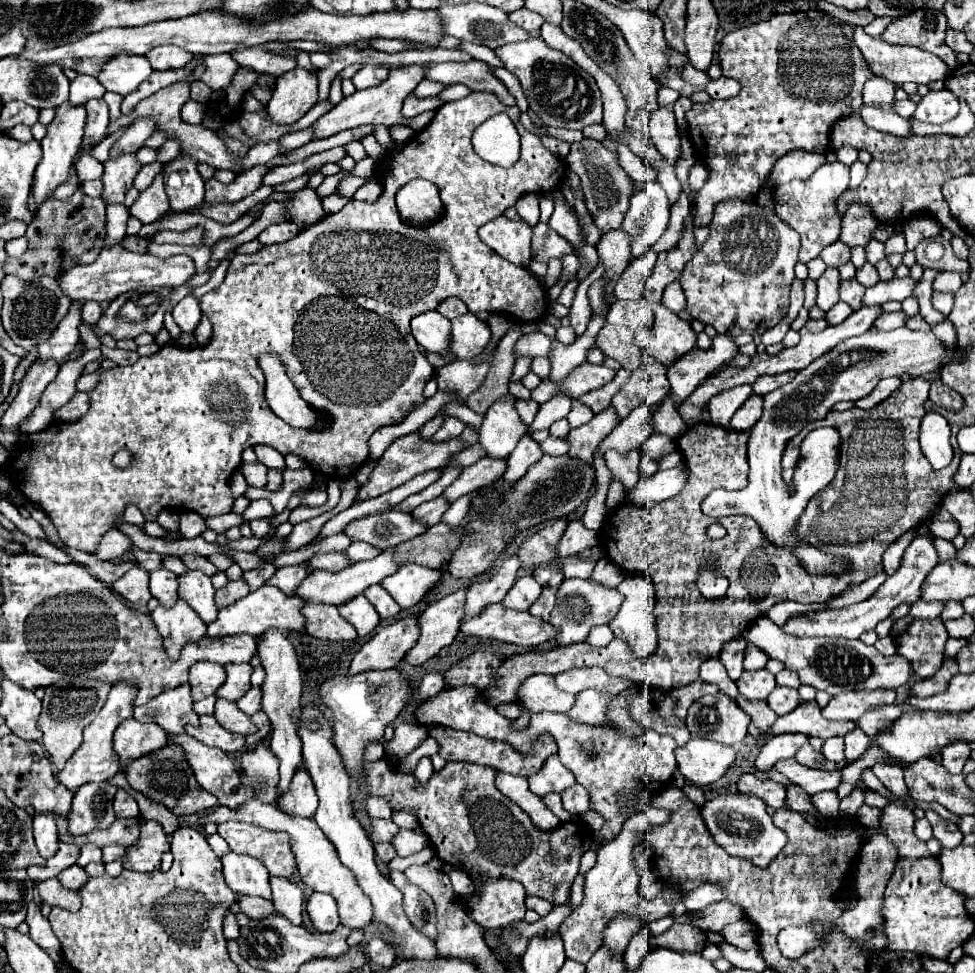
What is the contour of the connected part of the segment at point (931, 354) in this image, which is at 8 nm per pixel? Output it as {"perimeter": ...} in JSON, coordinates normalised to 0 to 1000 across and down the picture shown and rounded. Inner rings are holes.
{"perimeter":[[[929,336],[911,340],[911,342],[890,340],[890,342],[884,342],[882,346],[872,346],[870,350],[862,350],[862,355],[853,359],[853,363],[845,363],[845,367],[839,367],[837,371],[833,371],[833,375],[818,381],[812,394],[806,394],[782,408],[784,418],[790,424],[782,424],[782,431],[769,441],[767,501],[755,507],[747,507],[741,503],[730,505],[720,515],[720,525],[732,531],[753,529],[753,527],[769,529],[779,540],[784,552],[792,560],[800,564],[810,564],[816,570],[816,575],[823,579],[827,589],[853,591],[853,593],[872,589],[874,581],[870,575],[853,572],[851,568],[845,568],[837,564],[835,560],[825,558],[825,554],[816,552],[816,540],[823,525],[827,523],[831,513],[853,494],[859,482],[859,459],[862,459],[859,443],[855,439],[843,439],[843,441],[831,443],[825,449],[823,459],[821,459],[823,470],[814,482],[814,496],[817,498],[814,509],[804,503],[804,496],[800,490],[800,466],[804,464],[806,455],[814,447],[818,447],[829,435],[837,431],[845,431],[855,414],[878,412],[890,406],[898,398],[898,394],[907,387],[956,383],[968,377],[976,367],[981,367],[978,359],[970,363],[970,359],[958,346],[956,340],[946,342],[946,340],[933,340]]]}

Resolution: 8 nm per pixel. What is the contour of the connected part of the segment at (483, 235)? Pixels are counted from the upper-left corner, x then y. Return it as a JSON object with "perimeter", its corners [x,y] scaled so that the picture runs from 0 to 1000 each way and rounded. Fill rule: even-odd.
{"perimeter":[[[513,221],[507,227],[494,231],[490,242],[501,254],[505,254],[513,264],[525,268],[527,272],[542,274],[542,270],[546,268],[546,233],[535,225],[527,227]]]}

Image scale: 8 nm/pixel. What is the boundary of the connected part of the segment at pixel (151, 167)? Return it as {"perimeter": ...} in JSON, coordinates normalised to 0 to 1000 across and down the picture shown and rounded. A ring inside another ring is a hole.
{"perimeter":[[[162,165],[152,168],[152,170],[146,170],[146,174],[142,176],[142,180],[139,180],[139,184],[137,184],[137,192],[139,192],[142,196],[146,196],[146,194],[152,192],[152,190],[158,186],[158,182],[164,180],[164,178],[166,178],[166,168],[162,168]]]}

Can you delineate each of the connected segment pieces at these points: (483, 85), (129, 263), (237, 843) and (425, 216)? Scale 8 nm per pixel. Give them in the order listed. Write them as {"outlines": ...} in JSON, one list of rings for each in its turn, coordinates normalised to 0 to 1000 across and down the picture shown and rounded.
{"outlines":[[[[480,63],[480,65],[437,65],[435,67],[435,81],[449,83],[453,87],[476,85],[482,94],[501,94],[507,96],[513,106],[525,108],[527,102],[523,100],[521,91],[505,77],[501,65]]],[[[125,252],[107,254],[103,264],[92,272],[78,272],[59,285],[62,295],[74,309],[117,309],[123,301],[142,295],[183,295],[199,283],[199,268],[193,262],[164,266],[152,260],[135,260]]],[[[232,844],[224,848],[224,858],[238,875],[267,883],[277,899],[297,901],[304,893],[304,885],[297,875],[297,860],[293,856],[281,856],[256,846]]],[[[423,184],[406,198],[408,219],[416,229],[441,231],[453,223],[453,207],[447,190],[437,184]]]]}

